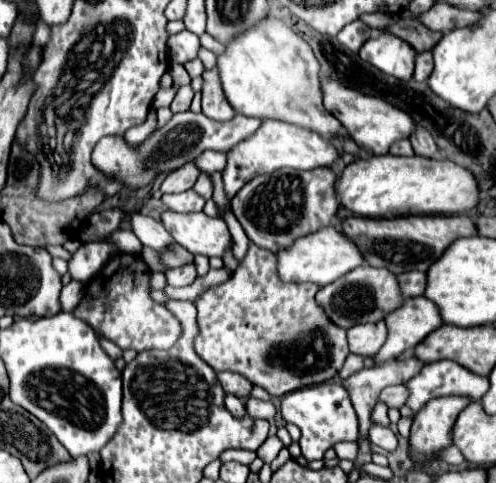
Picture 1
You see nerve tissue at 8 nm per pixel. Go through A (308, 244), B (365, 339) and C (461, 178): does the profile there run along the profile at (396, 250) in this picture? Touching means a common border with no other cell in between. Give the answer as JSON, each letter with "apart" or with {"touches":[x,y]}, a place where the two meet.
{"A":{"touches":[351,243]},"B":"apart","C":{"touches":[409,214]}}

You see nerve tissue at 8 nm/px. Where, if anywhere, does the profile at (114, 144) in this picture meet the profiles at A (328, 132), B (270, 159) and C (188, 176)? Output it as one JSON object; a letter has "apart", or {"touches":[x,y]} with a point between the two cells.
{"A":{"touches":[248,115]},"B":{"touches":[246,137]},"C":{"touches":[181,166]}}

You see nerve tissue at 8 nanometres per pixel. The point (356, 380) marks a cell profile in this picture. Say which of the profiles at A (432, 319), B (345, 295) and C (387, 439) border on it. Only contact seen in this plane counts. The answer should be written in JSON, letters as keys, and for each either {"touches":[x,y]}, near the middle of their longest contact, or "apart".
{"A":{"touches":[390,359]},"B":"apart","C":{"touches":[370,431]}}

